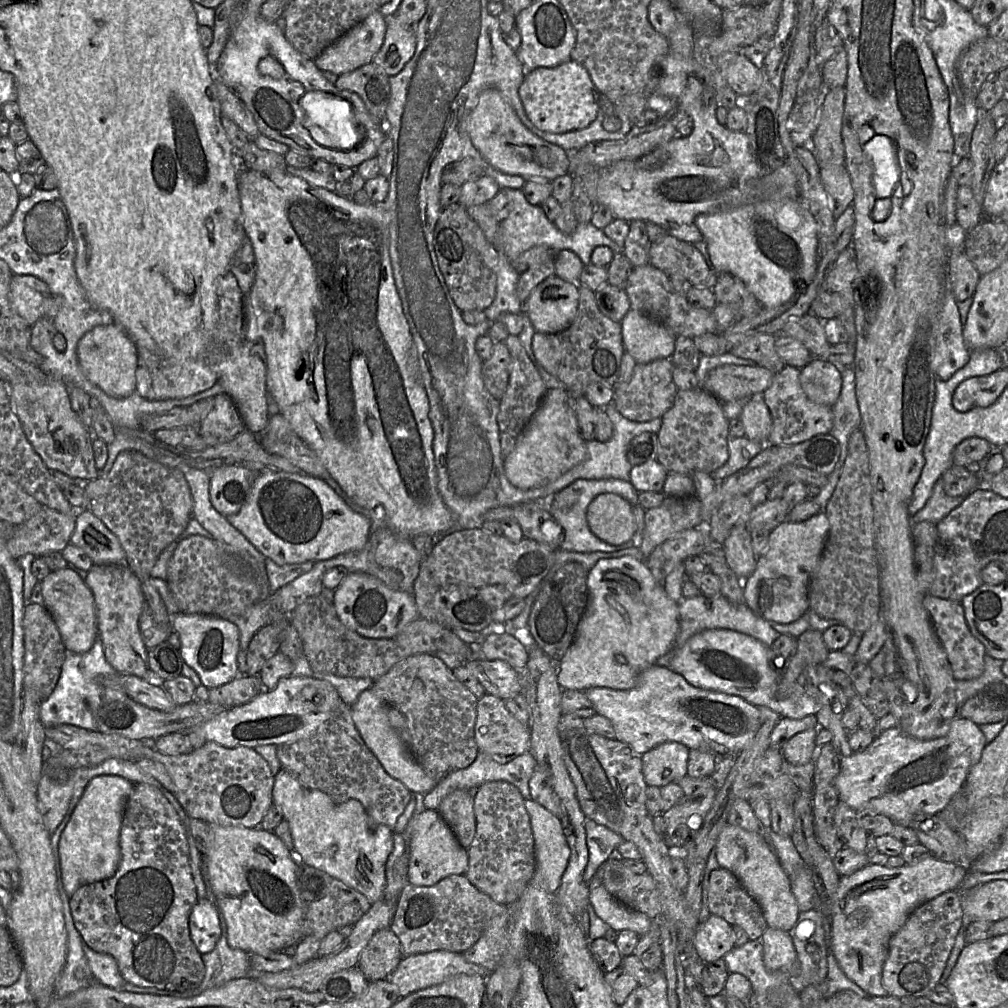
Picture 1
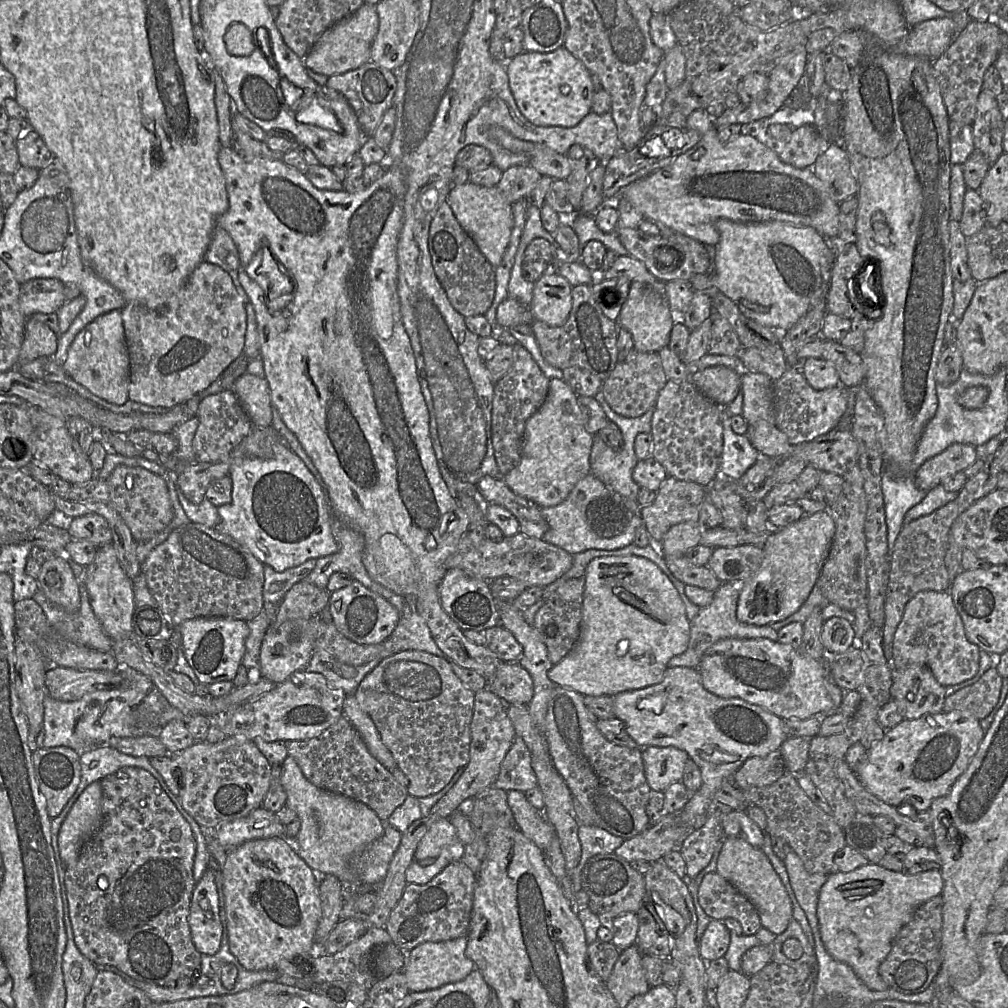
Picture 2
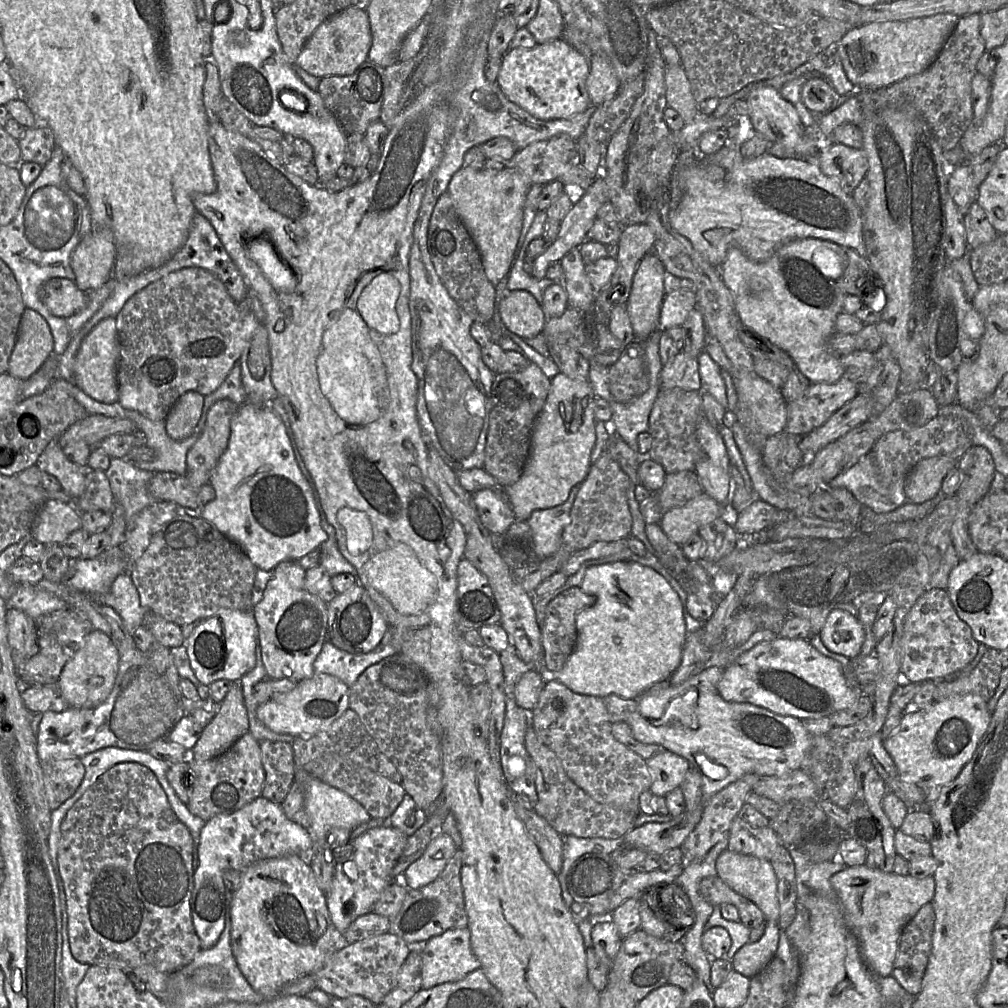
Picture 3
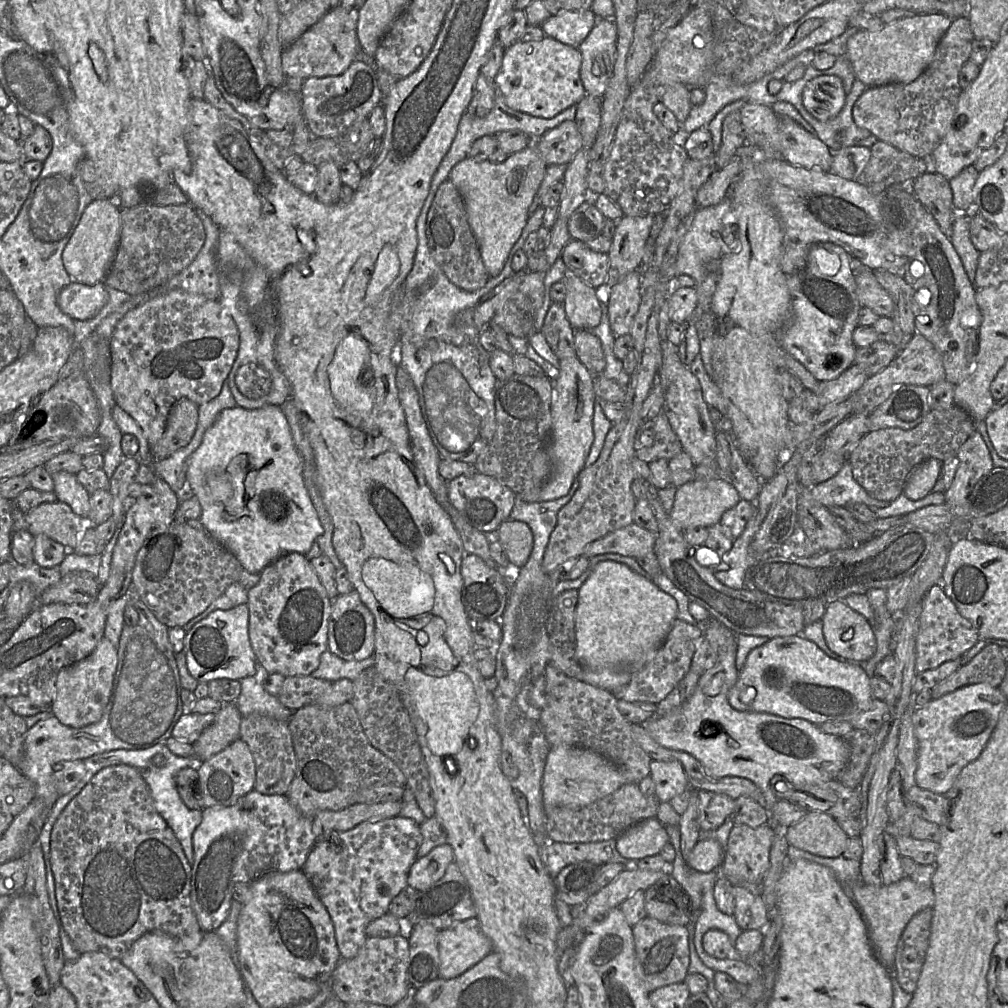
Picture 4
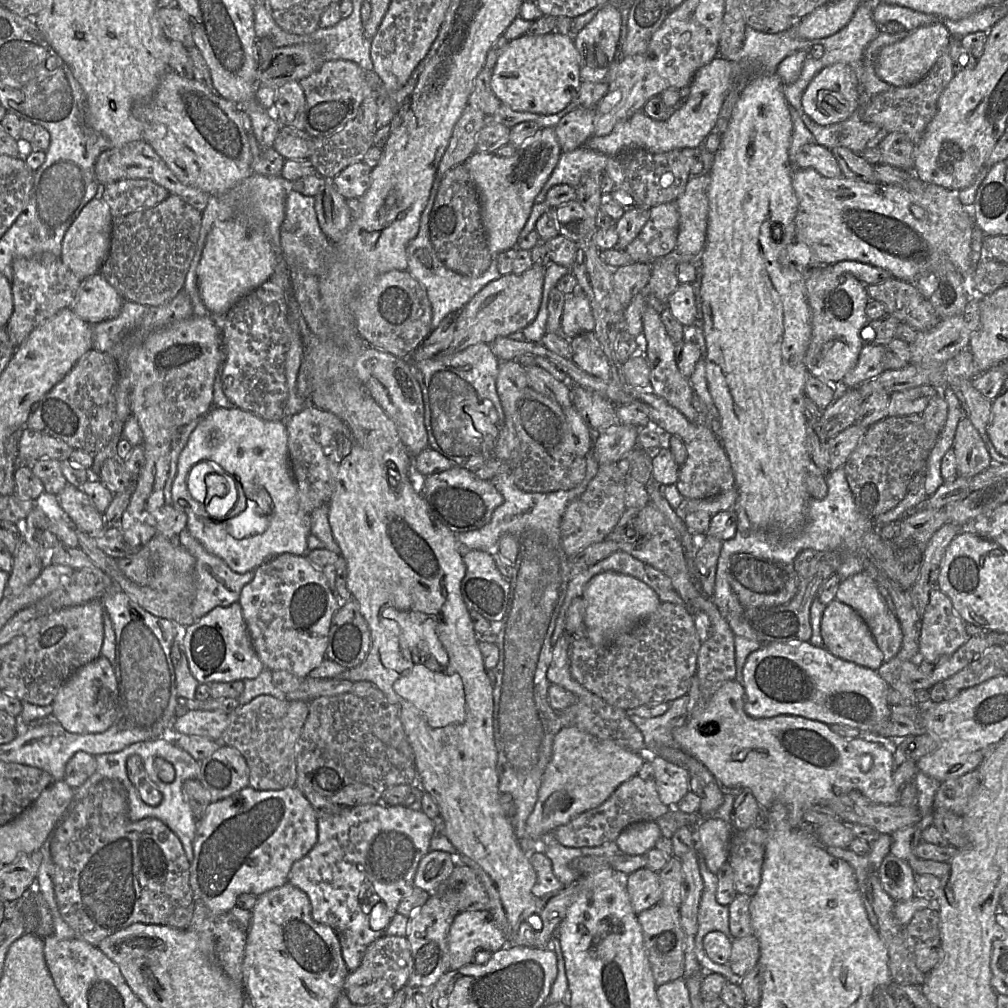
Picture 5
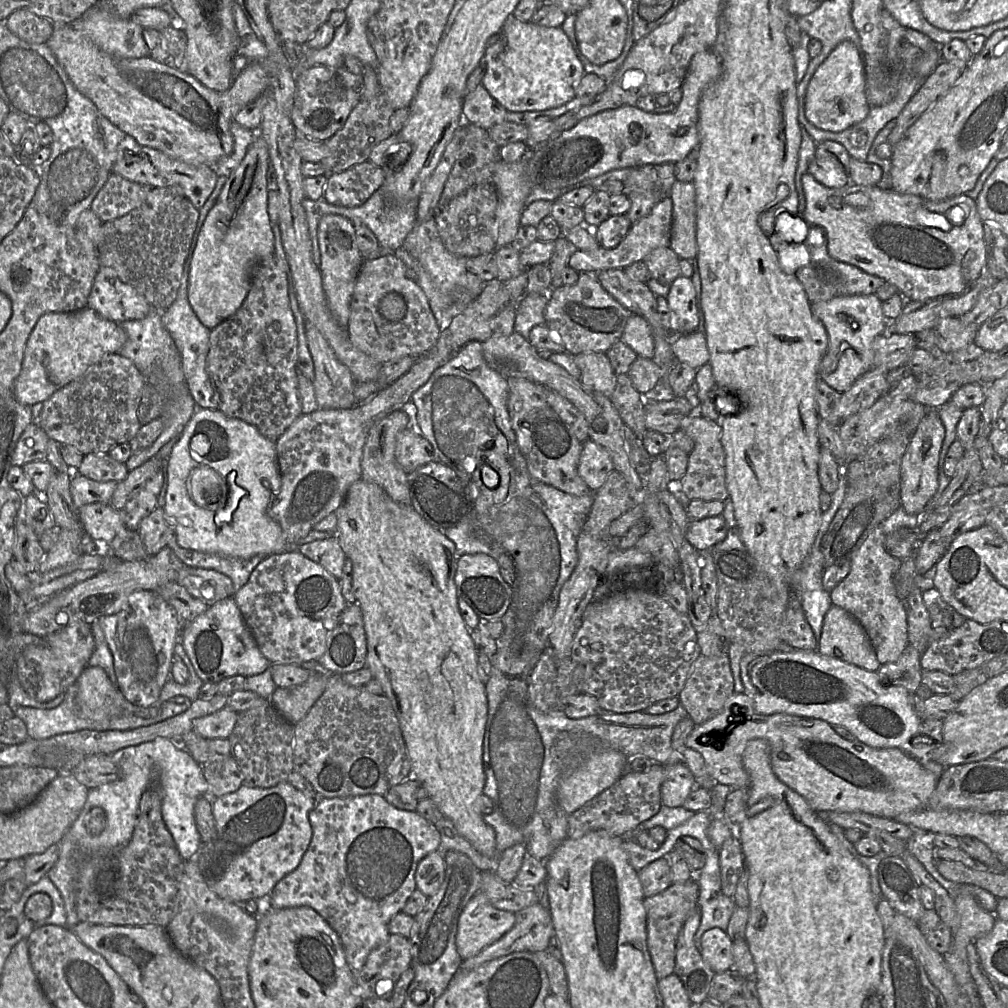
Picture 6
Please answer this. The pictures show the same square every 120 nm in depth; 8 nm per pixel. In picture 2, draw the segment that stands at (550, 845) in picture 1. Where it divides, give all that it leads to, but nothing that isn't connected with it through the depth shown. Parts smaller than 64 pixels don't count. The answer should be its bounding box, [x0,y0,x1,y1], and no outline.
[507,791,556,851]

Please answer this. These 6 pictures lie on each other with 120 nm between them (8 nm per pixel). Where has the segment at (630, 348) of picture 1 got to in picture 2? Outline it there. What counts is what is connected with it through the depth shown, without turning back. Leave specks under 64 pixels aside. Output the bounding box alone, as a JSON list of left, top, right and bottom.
[617,280,677,352]

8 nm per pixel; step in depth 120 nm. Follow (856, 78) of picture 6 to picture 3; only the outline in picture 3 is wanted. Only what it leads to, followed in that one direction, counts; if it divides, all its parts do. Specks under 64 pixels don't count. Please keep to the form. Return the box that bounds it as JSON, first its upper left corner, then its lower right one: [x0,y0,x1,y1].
[801,76,841,115]

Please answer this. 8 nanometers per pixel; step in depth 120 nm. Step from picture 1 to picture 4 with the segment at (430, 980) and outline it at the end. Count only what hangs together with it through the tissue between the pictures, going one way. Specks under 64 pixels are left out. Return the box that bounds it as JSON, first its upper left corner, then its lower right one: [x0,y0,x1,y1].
[439,917,493,978]

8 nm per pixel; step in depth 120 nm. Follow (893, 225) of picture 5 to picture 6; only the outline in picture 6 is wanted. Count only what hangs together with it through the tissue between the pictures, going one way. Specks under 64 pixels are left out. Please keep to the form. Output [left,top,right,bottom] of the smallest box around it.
[797,171,987,301]

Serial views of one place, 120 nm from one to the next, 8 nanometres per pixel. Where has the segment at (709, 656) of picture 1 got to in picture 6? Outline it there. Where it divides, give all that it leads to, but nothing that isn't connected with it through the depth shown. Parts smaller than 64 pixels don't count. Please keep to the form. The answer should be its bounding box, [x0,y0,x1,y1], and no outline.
[740,650,922,751]

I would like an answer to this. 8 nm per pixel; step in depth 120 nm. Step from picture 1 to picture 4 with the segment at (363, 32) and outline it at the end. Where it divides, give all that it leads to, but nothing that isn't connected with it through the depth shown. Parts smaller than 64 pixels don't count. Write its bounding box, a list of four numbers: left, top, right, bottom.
[281,5,359,80]

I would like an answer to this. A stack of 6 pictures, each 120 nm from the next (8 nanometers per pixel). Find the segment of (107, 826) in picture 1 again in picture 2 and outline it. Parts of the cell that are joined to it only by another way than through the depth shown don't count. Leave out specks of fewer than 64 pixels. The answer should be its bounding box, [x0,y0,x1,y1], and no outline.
[57,781,101,868]

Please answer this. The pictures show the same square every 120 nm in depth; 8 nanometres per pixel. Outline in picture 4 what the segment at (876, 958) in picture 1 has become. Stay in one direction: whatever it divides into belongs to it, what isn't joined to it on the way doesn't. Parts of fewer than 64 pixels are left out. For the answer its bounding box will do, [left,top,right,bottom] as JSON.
[853,877,935,970]

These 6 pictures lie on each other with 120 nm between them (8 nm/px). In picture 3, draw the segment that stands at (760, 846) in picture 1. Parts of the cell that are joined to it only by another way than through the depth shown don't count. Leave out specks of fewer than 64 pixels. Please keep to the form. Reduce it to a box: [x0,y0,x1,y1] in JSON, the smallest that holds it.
[716,850,779,921]

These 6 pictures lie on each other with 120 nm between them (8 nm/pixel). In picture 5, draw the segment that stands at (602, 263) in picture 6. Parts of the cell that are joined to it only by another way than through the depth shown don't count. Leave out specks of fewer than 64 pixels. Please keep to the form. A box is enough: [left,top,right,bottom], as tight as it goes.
[625,202,679,264]

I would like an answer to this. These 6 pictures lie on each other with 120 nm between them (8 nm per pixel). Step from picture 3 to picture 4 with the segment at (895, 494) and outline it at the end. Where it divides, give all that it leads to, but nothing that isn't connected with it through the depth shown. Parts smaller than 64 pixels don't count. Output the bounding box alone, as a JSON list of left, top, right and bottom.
[811,462,891,508]

